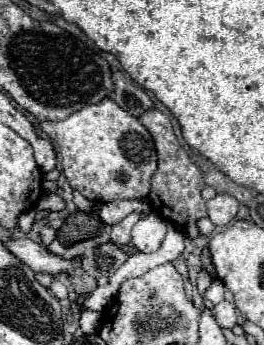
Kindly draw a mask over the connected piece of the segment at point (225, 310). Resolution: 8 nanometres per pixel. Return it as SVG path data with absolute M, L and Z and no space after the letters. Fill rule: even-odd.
M221 301L219 305L215 305L215 317L217 317L217 323L221 327L231 329L237 323L237 309L229 301Z

